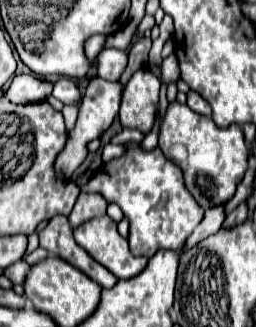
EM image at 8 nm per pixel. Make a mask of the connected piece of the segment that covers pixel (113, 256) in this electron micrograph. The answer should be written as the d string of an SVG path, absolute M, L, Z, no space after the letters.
M109 215L89 219L73 229L77 245L81 245L95 261L107 267L117 279L131 279L139 275L147 261L145 257L131 255L129 243L119 235L117 223Z

